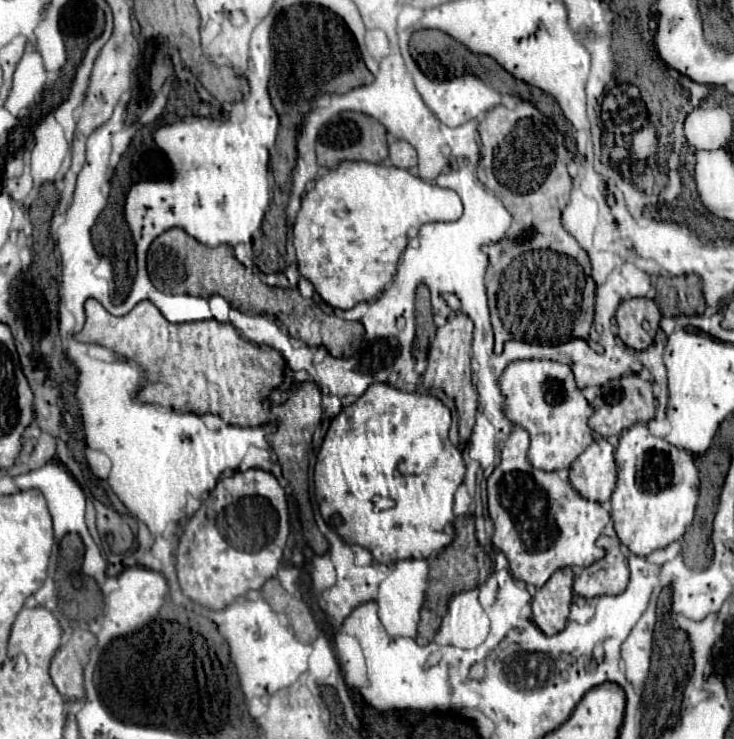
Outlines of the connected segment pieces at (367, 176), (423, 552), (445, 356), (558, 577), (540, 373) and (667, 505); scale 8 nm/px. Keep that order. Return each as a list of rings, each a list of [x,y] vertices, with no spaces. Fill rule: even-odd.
[[[341,161],[335,169],[327,171],[327,175],[321,175],[321,177],[315,181],[315,185],[307,191],[307,195],[301,199],[301,209],[299,209],[297,219],[295,219],[295,225],[293,225],[293,245],[295,245],[295,251],[297,251],[299,273],[301,273],[305,279],[309,279],[309,281],[313,283],[315,291],[321,295],[321,299],[323,299],[327,305],[331,305],[331,307],[335,307],[335,309],[347,311],[347,309],[355,307],[357,303],[365,303],[365,301],[375,299],[375,297],[385,289],[385,285],[393,279],[393,273],[395,273],[395,269],[397,269],[397,261],[399,261],[399,257],[401,257],[401,253],[403,253],[407,241],[409,241],[411,237],[417,237],[419,227],[421,227],[423,223],[453,223],[453,221],[457,221],[457,219],[461,217],[461,211],[463,211],[461,199],[459,199],[459,195],[457,195],[455,191],[451,191],[451,189],[441,189],[441,187],[437,187],[437,185],[431,185],[431,183],[427,183],[427,181],[423,181],[423,179],[419,179],[419,177],[415,177],[415,175],[411,175],[407,169],[385,167],[385,165],[373,165],[373,163],[367,163],[367,161]]]
[[[373,383],[353,405],[345,407],[329,425],[329,431],[323,439],[323,445],[321,445],[321,451],[317,455],[317,465],[315,465],[315,499],[319,503],[319,511],[321,511],[321,517],[331,523],[331,517],[333,515],[339,515],[343,519],[343,523],[339,527],[335,527],[335,531],[341,535],[343,541],[351,543],[351,545],[361,545],[365,547],[373,559],[381,565],[393,565],[397,561],[403,561],[403,559],[429,559],[433,557],[435,553],[439,553],[441,549],[445,549],[453,537],[455,537],[455,527],[453,527],[453,495],[457,491],[457,487],[463,483],[463,477],[465,477],[465,463],[463,463],[463,457],[459,453],[459,449],[449,441],[447,437],[447,431],[449,431],[449,425],[451,425],[451,411],[449,407],[443,405],[441,399],[437,397],[431,397],[431,395],[421,395],[421,393],[405,393],[405,391],[399,391],[387,383]],[[373,497],[389,497],[395,501],[395,505],[391,509],[385,509],[385,511],[375,511],[373,509]]]
[[[455,313],[453,317],[447,319],[443,327],[437,329],[435,339],[429,345],[429,357],[427,357],[427,369],[423,373],[423,385],[429,387],[439,387],[445,394],[455,399],[457,403],[457,413],[459,413],[459,437],[461,443],[467,443],[471,429],[475,425],[475,413],[477,413],[477,391],[471,383],[471,331],[473,331],[473,321],[463,315]]]
[[[569,567],[559,569],[533,595],[533,621],[545,635],[559,633],[567,623],[569,605],[573,597],[573,577],[575,575]]]
[[[541,359],[513,361],[505,367],[505,373],[501,373],[499,389],[505,397],[505,417],[531,435],[529,461],[535,469],[567,469],[573,459],[579,457],[593,443],[593,435],[587,425],[593,409],[589,407],[583,393],[577,389],[569,365]]]
[[[637,423],[621,433],[619,445],[615,449],[615,463],[617,463],[617,487],[611,495],[611,517],[619,541],[639,557],[649,557],[653,551],[663,549],[673,541],[679,541],[693,521],[699,493],[699,477],[693,455],[689,455],[689,451],[685,449],[667,443],[665,439],[651,435],[647,425]]]

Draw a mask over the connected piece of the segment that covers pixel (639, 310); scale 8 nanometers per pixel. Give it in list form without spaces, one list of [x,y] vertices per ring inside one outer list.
[[[629,299],[617,309],[619,339],[631,349],[647,349],[659,329],[659,307],[651,299]]]

